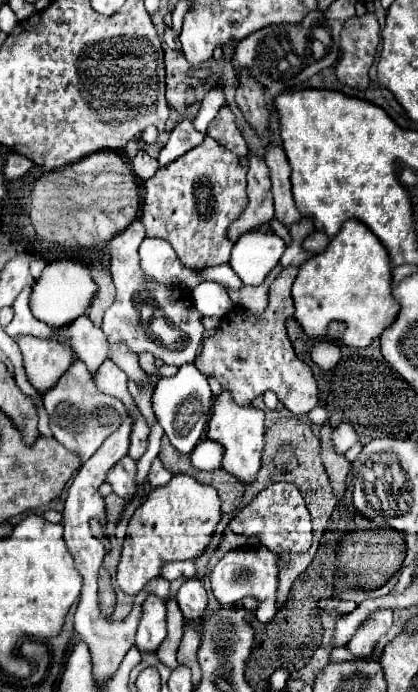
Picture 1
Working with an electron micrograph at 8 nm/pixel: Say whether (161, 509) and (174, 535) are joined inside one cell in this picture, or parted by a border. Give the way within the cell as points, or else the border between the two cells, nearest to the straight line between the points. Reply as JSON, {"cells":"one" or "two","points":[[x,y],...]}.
{"cells":"one","points":[[165,524]]}

